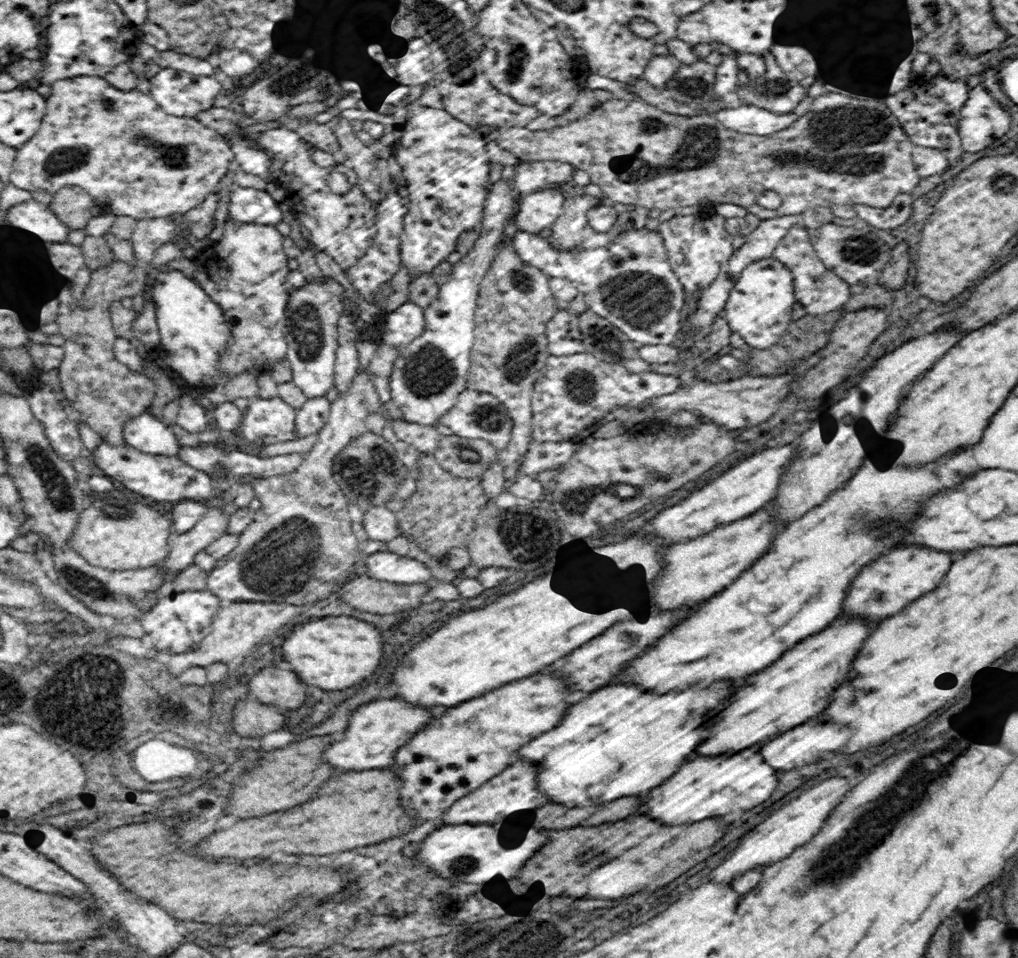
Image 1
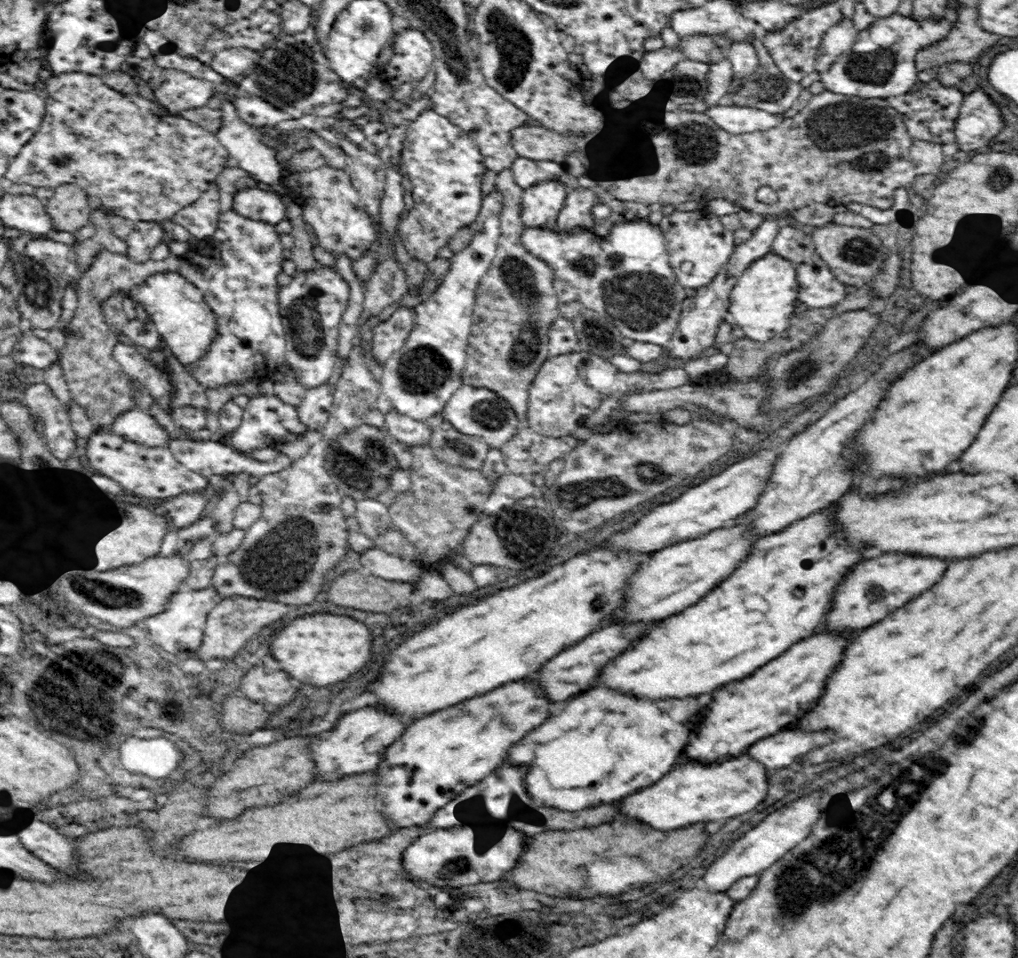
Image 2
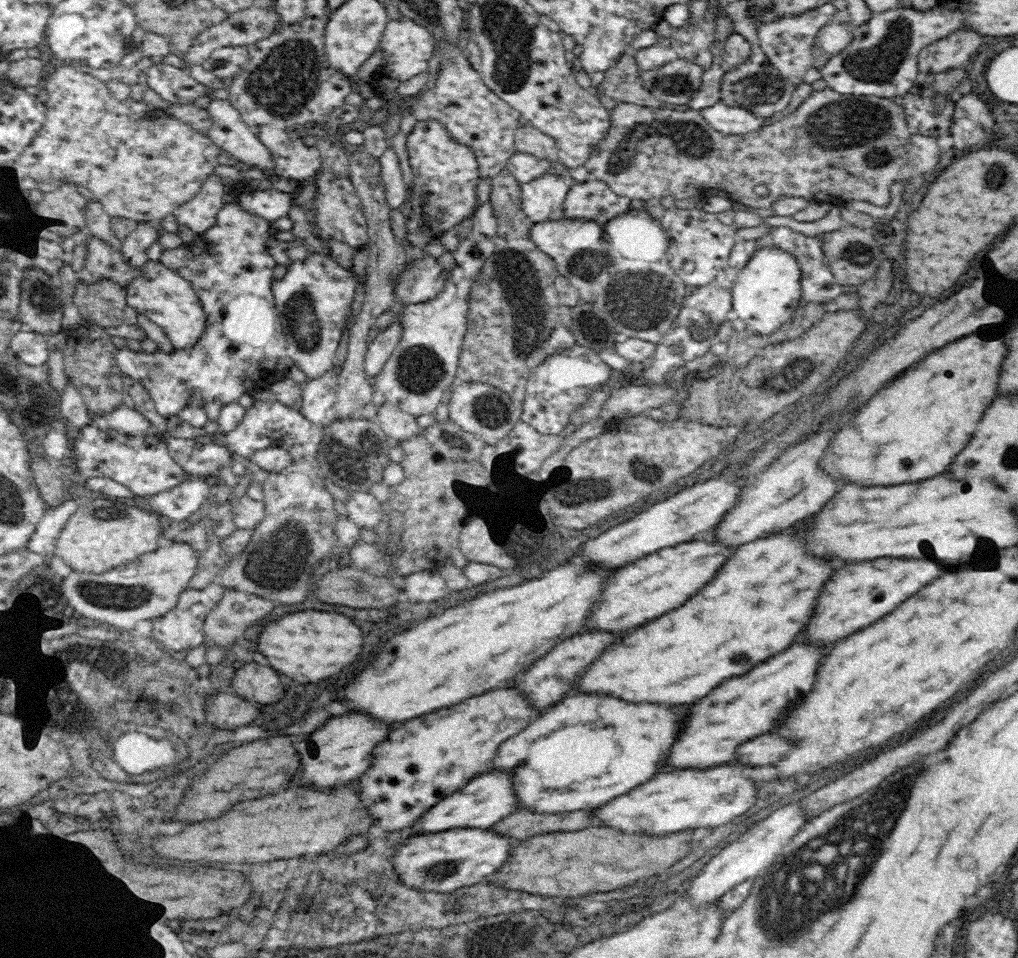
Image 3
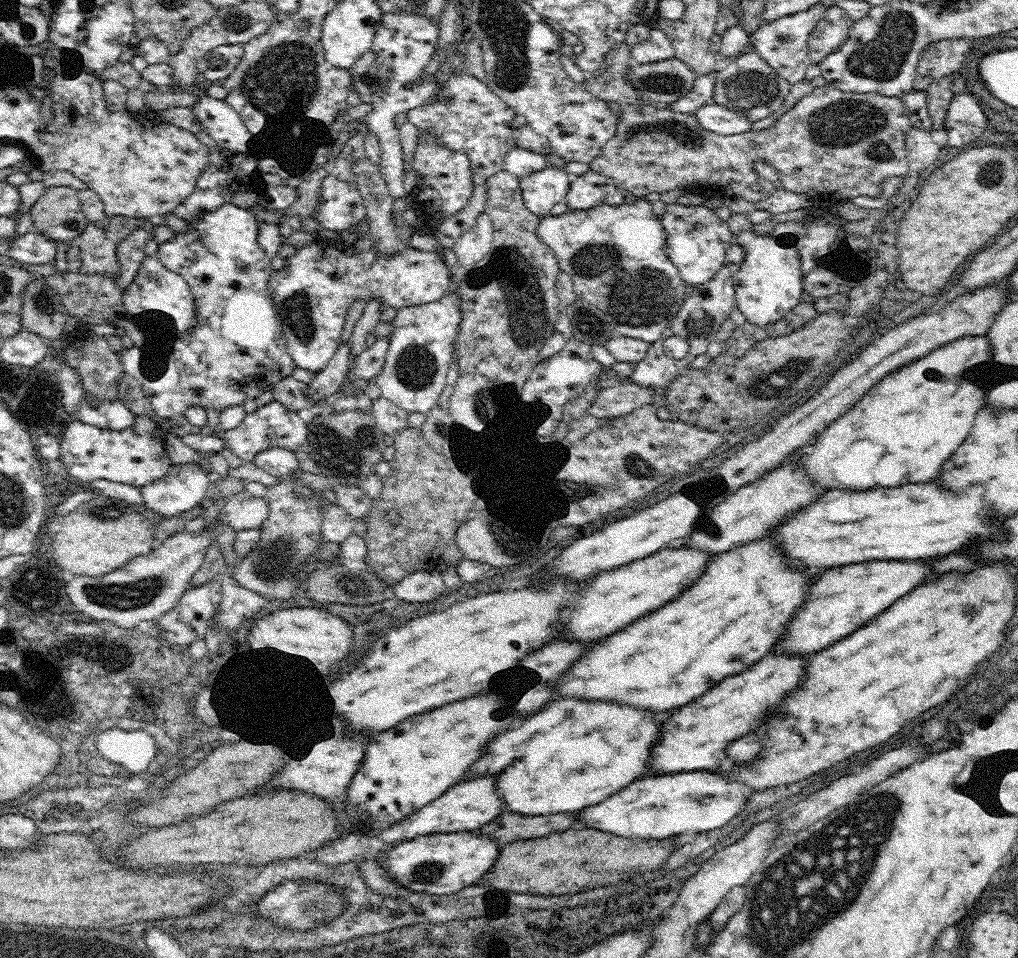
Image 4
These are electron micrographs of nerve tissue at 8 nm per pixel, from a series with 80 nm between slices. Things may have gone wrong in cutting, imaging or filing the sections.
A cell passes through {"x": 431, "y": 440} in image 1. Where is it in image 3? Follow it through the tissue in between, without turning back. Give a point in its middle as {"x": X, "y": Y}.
{"x": 397, "y": 424}

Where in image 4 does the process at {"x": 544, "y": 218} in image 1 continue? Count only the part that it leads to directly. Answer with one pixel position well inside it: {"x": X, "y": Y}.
{"x": 541, "y": 192}

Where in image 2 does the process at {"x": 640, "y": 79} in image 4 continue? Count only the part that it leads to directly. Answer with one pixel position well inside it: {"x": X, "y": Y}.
{"x": 687, "y": 82}

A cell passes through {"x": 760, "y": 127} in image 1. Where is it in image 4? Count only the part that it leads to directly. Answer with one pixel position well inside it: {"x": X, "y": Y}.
{"x": 728, "y": 122}

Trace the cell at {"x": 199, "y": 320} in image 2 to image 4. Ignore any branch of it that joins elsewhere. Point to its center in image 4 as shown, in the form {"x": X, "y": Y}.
{"x": 159, "y": 297}

